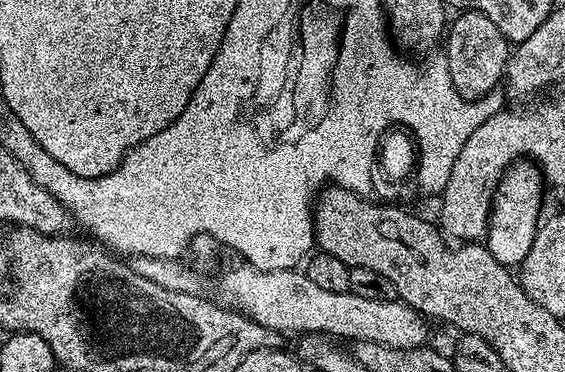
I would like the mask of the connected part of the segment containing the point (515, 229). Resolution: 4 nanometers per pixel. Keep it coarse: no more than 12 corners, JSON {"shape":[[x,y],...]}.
{"shape":[[516,161],[500,179],[484,245],[517,267],[542,218],[543,173]]}

